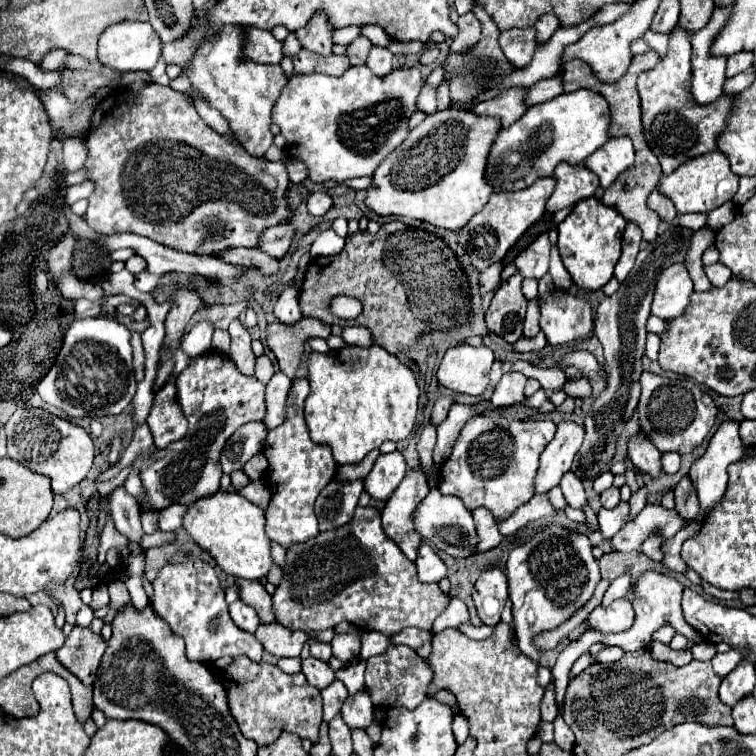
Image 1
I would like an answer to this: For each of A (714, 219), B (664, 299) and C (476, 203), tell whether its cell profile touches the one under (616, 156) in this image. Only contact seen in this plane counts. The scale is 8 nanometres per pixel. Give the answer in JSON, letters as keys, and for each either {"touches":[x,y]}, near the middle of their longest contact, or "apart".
{"A":"apart","B":"apart","C":"apart"}

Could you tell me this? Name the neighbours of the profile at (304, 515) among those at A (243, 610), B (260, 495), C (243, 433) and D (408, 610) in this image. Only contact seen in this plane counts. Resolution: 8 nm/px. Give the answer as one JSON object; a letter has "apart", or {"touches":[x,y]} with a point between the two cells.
{"A":"apart","B":{"touches":[271,493]},"C":{"touches":[264,440]},"D":{"touches":[303,541]}}

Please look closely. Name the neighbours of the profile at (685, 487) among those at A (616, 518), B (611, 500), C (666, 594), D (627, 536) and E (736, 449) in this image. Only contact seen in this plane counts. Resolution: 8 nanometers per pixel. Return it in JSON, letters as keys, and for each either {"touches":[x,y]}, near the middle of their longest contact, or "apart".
{"A":"apart","B":"apart","C":"apart","D":{"touches":[680,514]},"E":{"touches":[695,494]}}

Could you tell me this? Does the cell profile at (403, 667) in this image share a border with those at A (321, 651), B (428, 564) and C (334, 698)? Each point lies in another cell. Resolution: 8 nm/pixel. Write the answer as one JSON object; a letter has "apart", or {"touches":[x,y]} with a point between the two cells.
{"A":"apart","B":"apart","C":"apart"}

